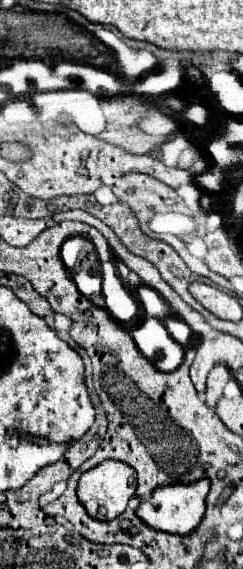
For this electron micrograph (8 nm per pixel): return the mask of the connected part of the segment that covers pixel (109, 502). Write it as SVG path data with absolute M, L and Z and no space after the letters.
M103 461L81 475L77 497L93 519L109 521L119 517L127 509L127 501L135 495L135 489L137 489L137 473L133 467L121 461Z

